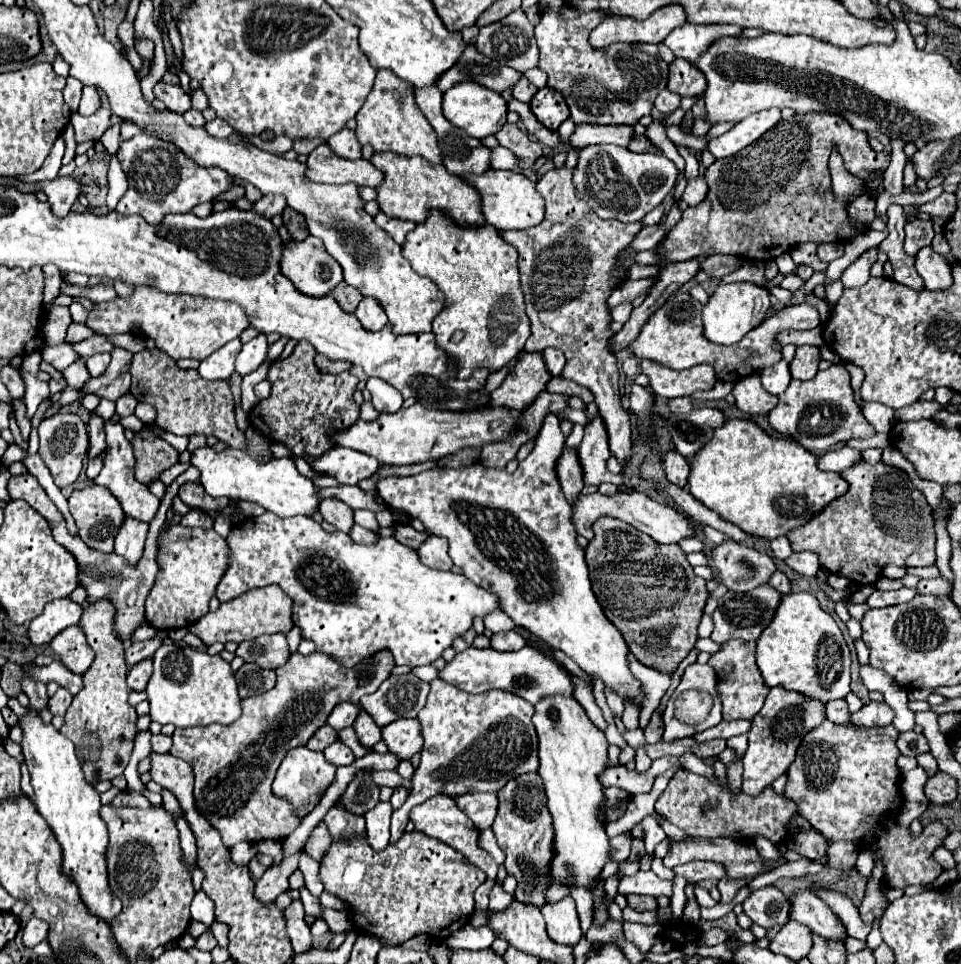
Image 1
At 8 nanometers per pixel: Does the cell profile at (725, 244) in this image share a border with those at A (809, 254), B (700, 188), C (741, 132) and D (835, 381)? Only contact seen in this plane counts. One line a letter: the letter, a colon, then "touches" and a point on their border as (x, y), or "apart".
A: touches (805, 242)
B: touches (705, 196)
C: touches (750, 143)
D: apart

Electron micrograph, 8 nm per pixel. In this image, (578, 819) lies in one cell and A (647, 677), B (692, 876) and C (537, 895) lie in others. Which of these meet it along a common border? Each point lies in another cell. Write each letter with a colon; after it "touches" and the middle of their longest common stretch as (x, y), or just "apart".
A: apart
B: apart
C: touches (551, 822)

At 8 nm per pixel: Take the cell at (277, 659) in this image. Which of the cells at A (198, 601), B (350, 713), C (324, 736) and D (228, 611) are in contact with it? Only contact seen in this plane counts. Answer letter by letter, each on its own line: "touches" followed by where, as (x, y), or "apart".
A: apart
B: apart
C: apart
D: touches (262, 635)

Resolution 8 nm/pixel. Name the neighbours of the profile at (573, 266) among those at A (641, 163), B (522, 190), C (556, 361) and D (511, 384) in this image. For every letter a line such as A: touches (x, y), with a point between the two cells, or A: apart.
A: touches (591, 207)
B: touches (540, 221)
C: touches (562, 354)
D: touches (532, 351)

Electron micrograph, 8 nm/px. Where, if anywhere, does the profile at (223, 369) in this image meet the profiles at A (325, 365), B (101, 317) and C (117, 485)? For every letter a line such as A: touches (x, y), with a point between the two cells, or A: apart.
A: apart
B: touches (218, 349)
C: apart

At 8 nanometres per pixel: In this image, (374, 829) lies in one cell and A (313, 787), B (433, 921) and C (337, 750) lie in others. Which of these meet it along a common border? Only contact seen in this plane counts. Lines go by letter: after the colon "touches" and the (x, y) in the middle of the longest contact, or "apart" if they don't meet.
A: apart
B: touches (372, 847)
C: apart

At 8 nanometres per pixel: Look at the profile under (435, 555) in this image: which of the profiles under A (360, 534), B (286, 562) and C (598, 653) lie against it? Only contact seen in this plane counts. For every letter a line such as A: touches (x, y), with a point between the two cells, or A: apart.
A: apart
B: touches (427, 565)
C: touches (447, 545)

